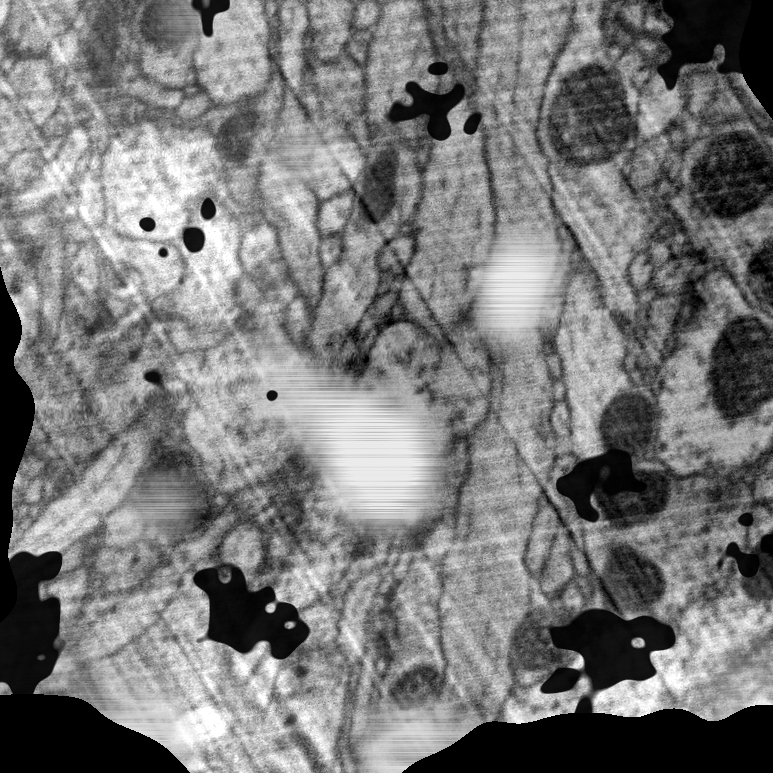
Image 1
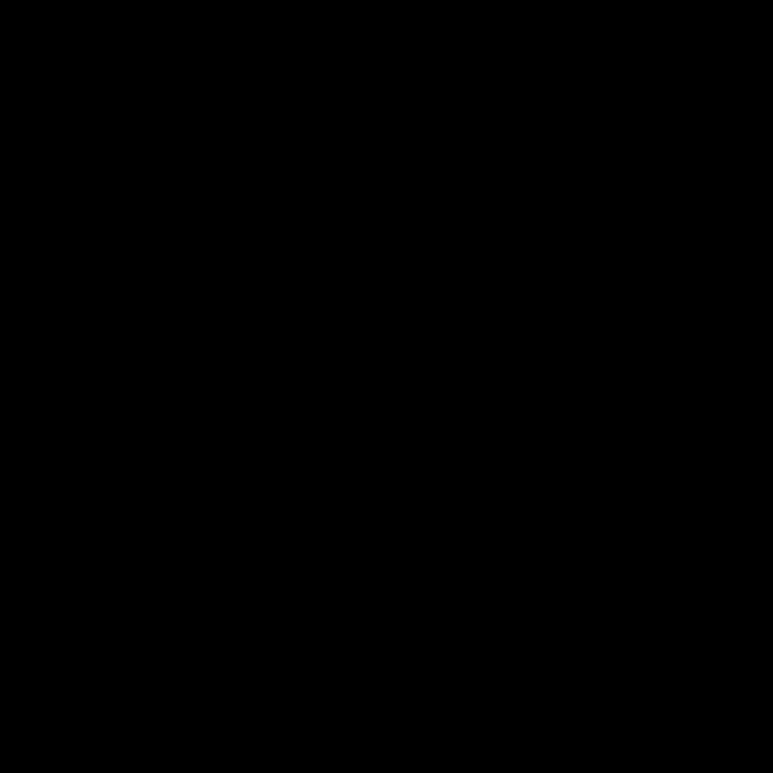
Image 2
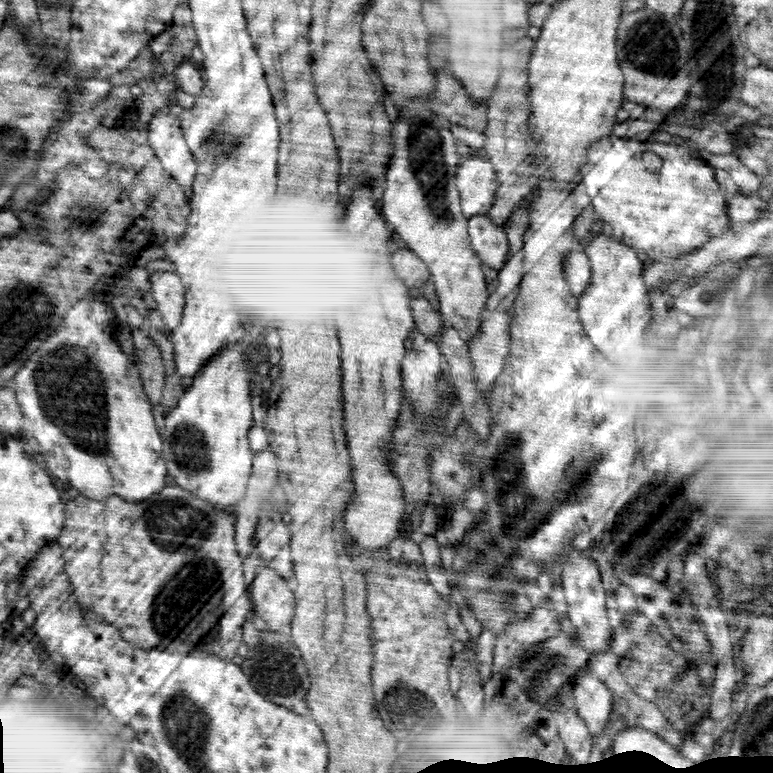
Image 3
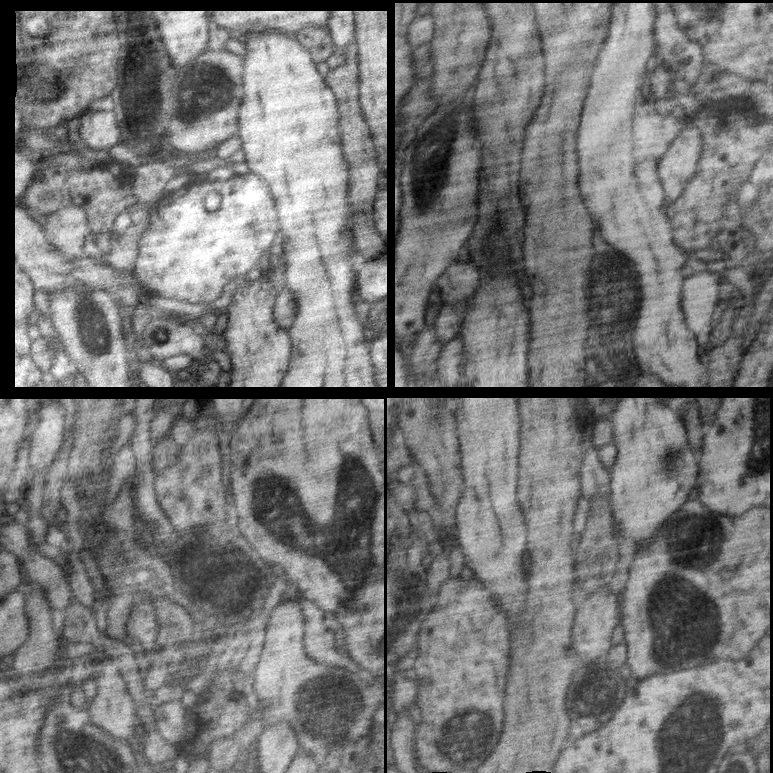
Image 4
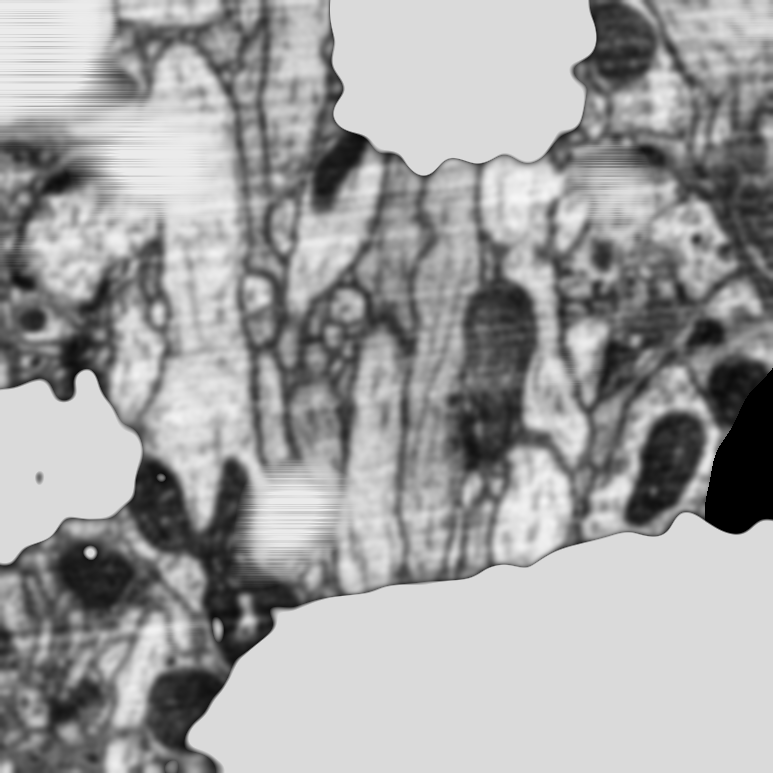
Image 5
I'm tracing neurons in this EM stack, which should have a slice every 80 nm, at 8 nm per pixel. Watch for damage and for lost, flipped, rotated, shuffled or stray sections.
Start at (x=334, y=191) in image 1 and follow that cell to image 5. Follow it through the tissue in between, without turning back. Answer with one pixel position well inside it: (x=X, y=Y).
(x=280, y=220)

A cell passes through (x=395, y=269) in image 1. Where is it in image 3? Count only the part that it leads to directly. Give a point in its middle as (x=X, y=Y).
(x=410, y=268)

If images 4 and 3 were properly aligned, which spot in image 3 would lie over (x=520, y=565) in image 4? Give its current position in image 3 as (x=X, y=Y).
(x=344, y=543)

